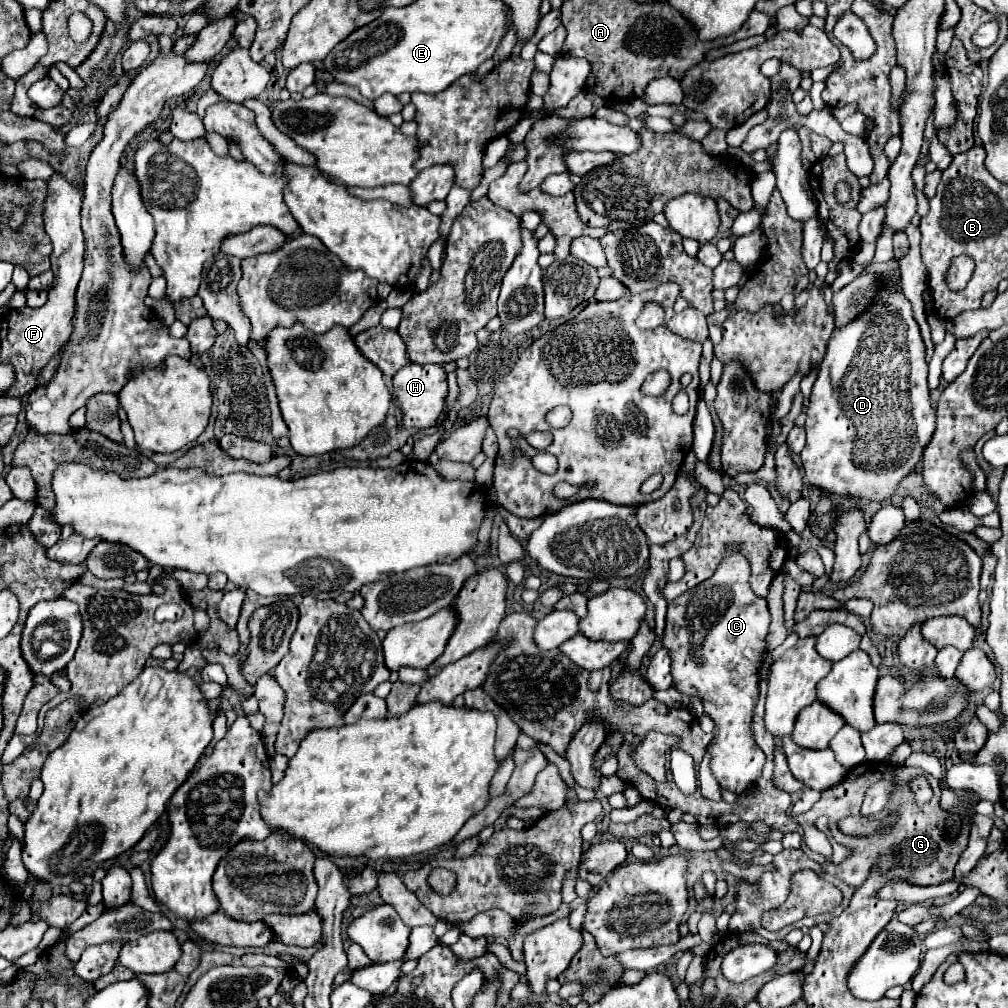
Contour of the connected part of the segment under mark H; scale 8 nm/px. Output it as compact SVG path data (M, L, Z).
M407 364L393 376L393 394L397 406L403 412L405 428L433 428L447 398L447 374L439 364Z

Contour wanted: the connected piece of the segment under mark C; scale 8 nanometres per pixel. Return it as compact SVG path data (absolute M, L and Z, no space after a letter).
M739 552L727 554L711 578L687 590L667 606L663 646L669 648L669 652L673 652L673 686L683 694L697 694L703 700L705 714L709 714L715 720L717 730L713 734L713 744L709 748L713 756L711 772L721 786L733 790L735 794L743 794L745 790L753 788L753 780L757 780L765 764L765 754L755 744L751 734L751 716L759 696L757 674L765 656L765 638L769 634L769 622L771 614L767 608L767 600L755 596L749 588L749 562Z

